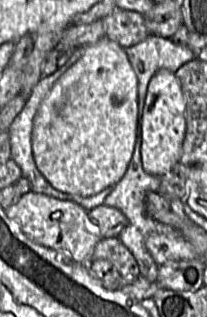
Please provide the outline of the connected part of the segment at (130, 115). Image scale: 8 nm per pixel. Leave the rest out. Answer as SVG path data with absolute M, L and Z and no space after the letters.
M104 36L97 43L81 48L84 48L82 57L60 76L40 104L40 107L34 117L32 129L32 150L37 168L55 189L64 193L89 197L100 193L107 187L114 187L127 171L136 142L138 120L138 81L128 60L125 49L116 42L110 40L108 37Z

